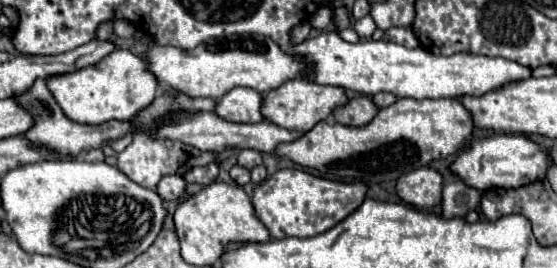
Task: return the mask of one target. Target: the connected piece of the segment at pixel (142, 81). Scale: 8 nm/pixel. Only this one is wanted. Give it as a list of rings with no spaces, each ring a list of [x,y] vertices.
[[[119,48],[95,66],[47,78],[47,86],[67,118],[79,124],[103,124],[109,120],[131,120],[139,110],[151,106],[157,96],[159,80],[147,60]]]

